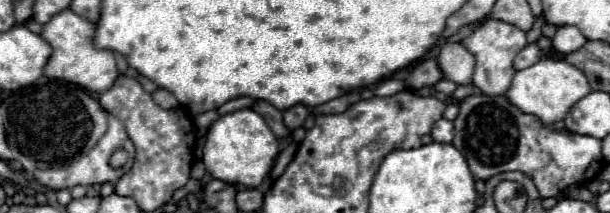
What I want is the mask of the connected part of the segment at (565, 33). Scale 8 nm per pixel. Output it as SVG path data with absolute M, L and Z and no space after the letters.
M559 27L559 29L557 29L557 35L553 37L553 47L555 47L559 53L567 55L567 53L573 53L573 51L577 51L579 47L583 47L585 41L587 41L587 39L581 35L581 31L579 31L577 27Z

